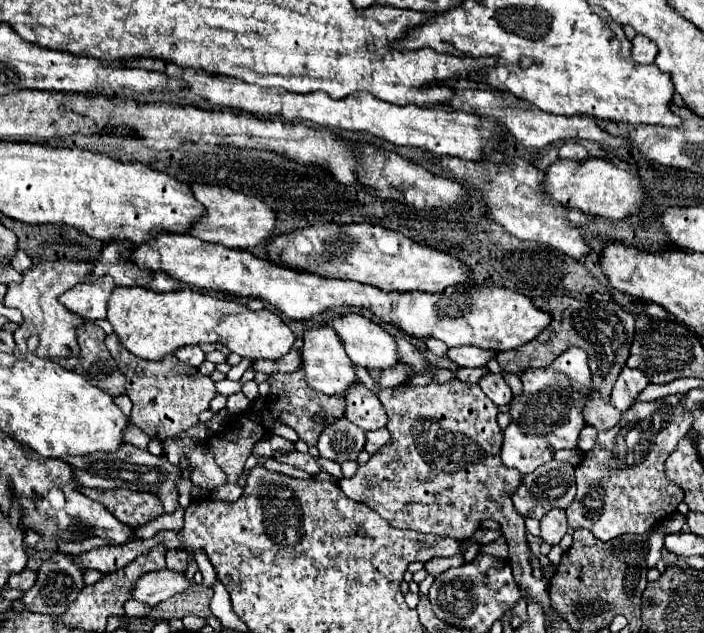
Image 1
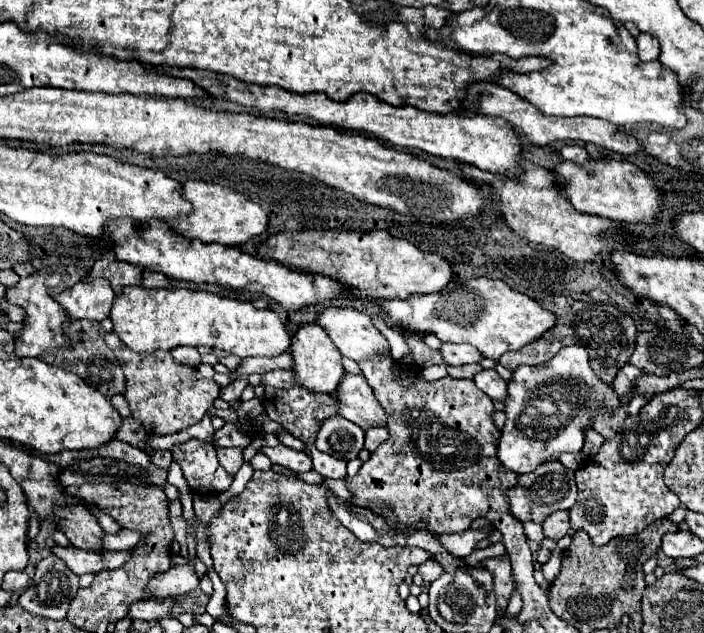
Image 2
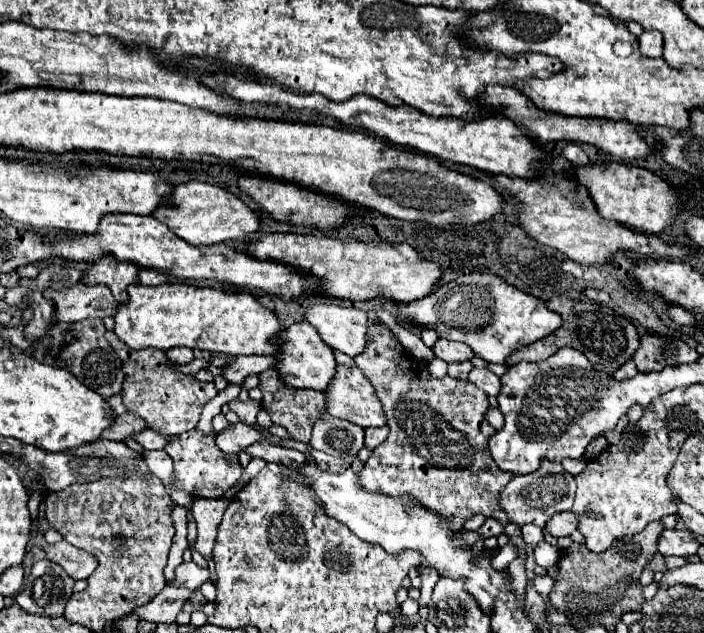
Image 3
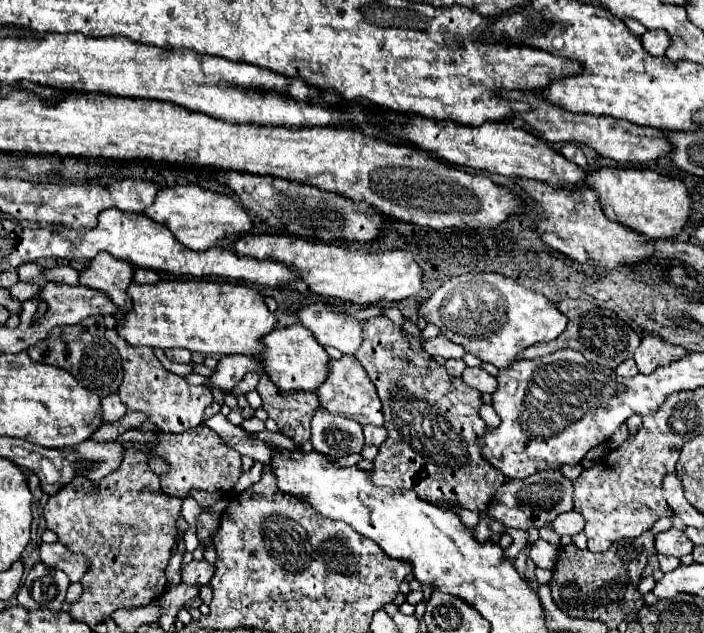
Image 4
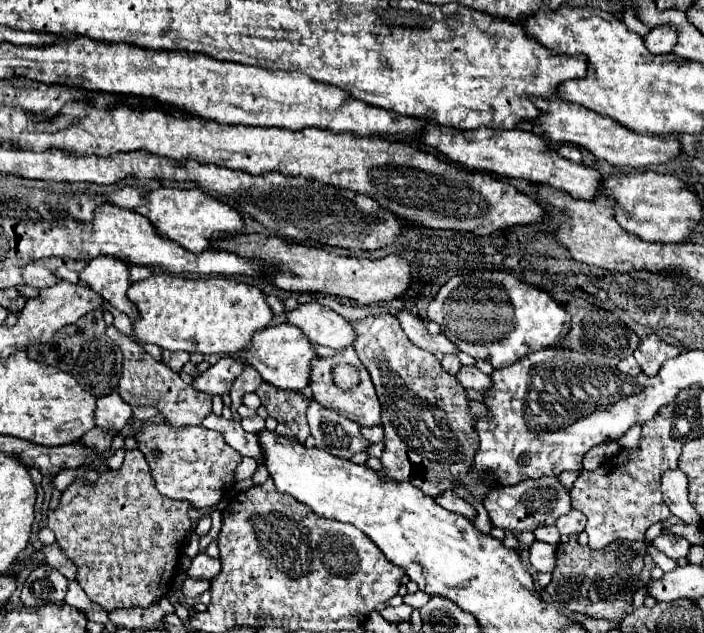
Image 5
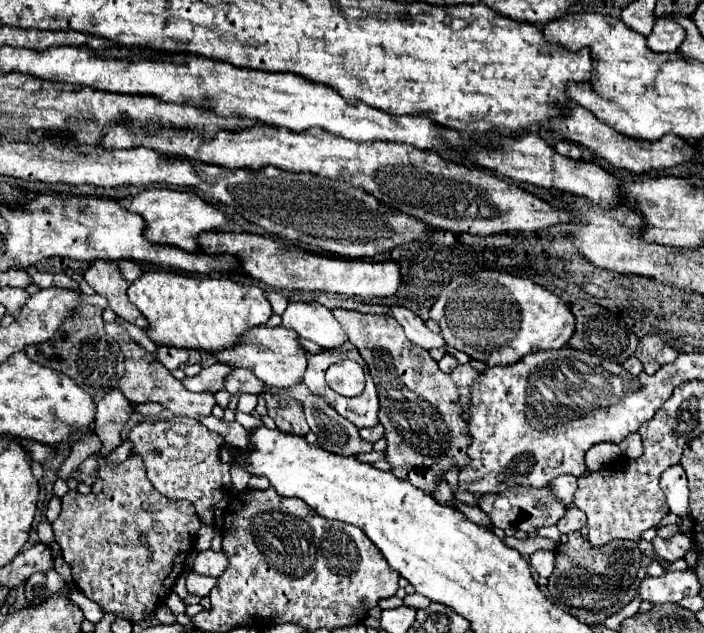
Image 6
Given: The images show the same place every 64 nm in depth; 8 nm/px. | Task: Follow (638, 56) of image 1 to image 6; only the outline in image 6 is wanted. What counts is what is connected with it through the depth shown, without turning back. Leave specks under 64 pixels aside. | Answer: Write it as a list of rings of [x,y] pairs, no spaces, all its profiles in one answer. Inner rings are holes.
[[[656,18],[652,34],[646,38],[652,52],[676,52],[684,40],[684,28],[670,18]]]

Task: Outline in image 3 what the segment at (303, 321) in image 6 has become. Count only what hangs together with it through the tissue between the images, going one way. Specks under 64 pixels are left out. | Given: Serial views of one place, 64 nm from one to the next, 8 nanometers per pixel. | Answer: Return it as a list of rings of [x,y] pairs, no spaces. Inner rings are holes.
[[[316,304],[306,310],[306,320],[316,326],[328,346],[352,358],[368,346],[368,316],[358,308]]]

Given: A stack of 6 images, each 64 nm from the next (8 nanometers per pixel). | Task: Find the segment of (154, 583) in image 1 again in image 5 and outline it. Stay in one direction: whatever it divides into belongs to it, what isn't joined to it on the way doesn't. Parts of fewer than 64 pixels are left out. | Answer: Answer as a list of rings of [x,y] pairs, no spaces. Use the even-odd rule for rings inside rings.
[[[198,554],[190,568],[186,570],[186,576],[188,578],[194,578],[194,580],[212,580],[216,574],[220,572],[220,560],[216,558],[208,558],[206,554]]]

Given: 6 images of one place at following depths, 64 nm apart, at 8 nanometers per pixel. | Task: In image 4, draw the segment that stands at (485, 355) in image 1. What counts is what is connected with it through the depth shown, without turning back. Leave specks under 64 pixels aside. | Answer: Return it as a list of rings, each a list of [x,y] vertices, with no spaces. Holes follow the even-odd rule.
[[[438,336],[438,338],[434,338],[434,340],[422,340],[422,346],[424,346],[424,350],[430,354],[430,356],[442,356],[442,358],[446,358],[446,360],[450,360],[450,358],[462,358],[464,354],[466,354],[466,350],[464,350],[464,346],[460,346],[460,344],[454,344],[454,342],[450,342],[446,336]]]

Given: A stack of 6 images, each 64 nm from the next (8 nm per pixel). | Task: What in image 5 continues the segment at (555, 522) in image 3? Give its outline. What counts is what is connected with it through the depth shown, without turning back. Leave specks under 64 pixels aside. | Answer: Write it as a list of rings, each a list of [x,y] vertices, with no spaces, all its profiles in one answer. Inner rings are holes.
[[[570,510],[568,514],[560,516],[556,520],[556,528],[560,534],[566,534],[566,536],[574,536],[574,534],[580,534],[586,526],[586,516],[578,510]]]

